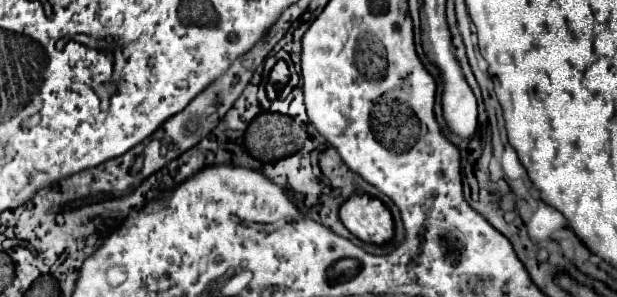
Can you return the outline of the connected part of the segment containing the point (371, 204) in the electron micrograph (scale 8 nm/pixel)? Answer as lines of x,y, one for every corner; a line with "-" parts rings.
352,195
340,207
344,227
364,243
384,245
394,237
394,219
386,205
372,195

